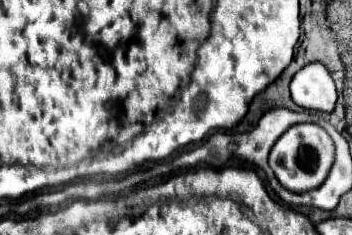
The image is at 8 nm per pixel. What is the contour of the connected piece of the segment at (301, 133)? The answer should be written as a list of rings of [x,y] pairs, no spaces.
[[[294,124],[282,138],[278,138],[274,150],[270,152],[270,168],[274,170],[278,182],[286,190],[294,192],[302,188],[320,186],[326,180],[332,162],[334,162],[332,138],[318,124]]]

